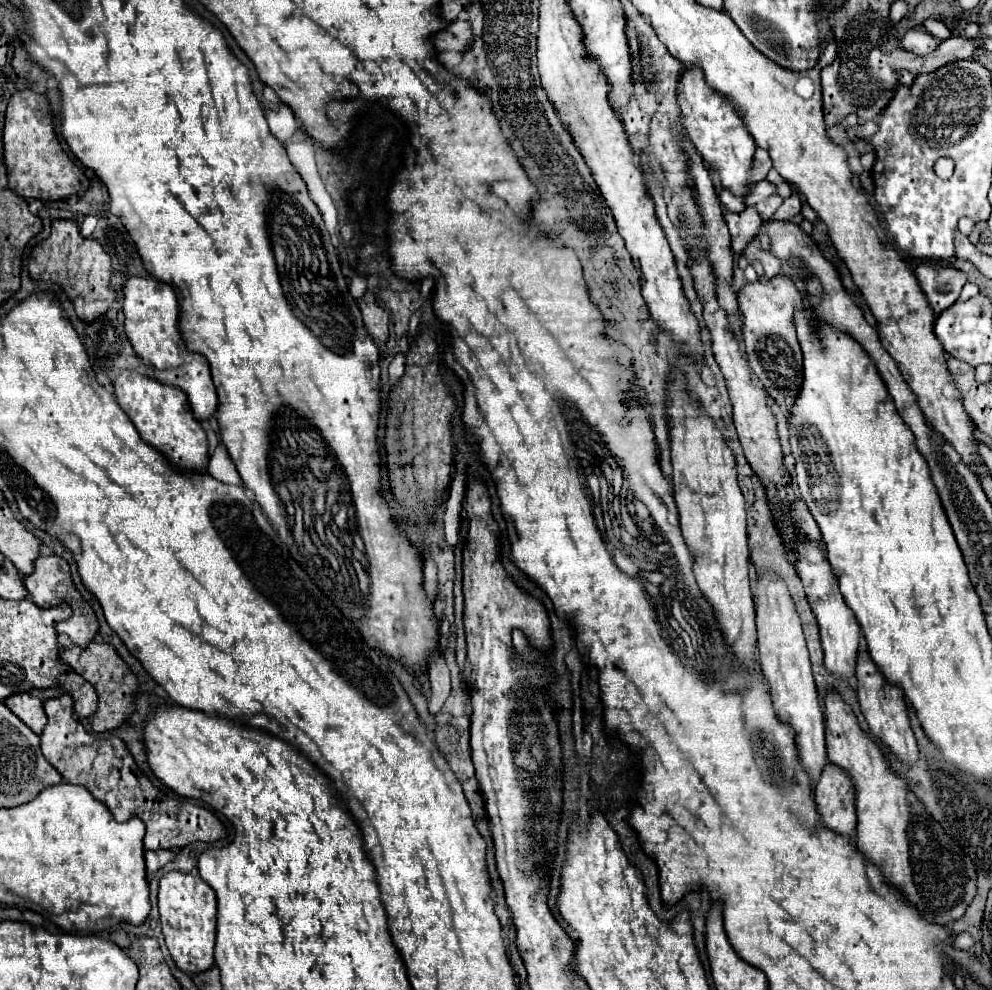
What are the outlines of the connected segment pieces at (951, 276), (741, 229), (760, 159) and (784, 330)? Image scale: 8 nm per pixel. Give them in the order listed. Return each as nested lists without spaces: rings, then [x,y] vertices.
[[[936,263],[918,265],[916,277],[936,313],[942,313],[946,307],[950,307],[960,297],[960,291],[968,281],[966,273],[960,269],[940,267]]]
[[[746,207],[740,213],[730,213],[724,209],[724,219],[732,235],[732,251],[740,255],[746,249],[746,245],[750,243],[750,239],[758,235],[762,219],[754,207]]]
[[[756,149],[754,155],[754,167],[752,167],[752,179],[754,181],[762,181],[766,177],[766,173],[772,169],[772,161],[768,157],[768,153],[764,149]]]
[[[782,273],[774,275],[774,279],[766,283],[754,281],[744,285],[736,297],[742,313],[742,337],[748,363],[764,385],[766,393],[780,405],[784,413],[788,413],[802,385],[802,351],[796,339],[792,315],[794,309],[802,305],[804,297],[798,291],[796,283]]]

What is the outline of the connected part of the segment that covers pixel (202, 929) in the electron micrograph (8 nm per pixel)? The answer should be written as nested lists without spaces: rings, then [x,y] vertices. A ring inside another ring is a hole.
[[[170,871],[160,879],[158,909],[162,933],[176,967],[184,973],[200,973],[214,965],[216,943],[216,893],[200,877],[180,871]]]

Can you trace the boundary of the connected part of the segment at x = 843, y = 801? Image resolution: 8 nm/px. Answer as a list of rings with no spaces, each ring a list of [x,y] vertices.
[[[824,765],[820,781],[814,787],[814,799],[822,823],[840,835],[854,837],[856,831],[856,791],[850,775],[832,765]]]

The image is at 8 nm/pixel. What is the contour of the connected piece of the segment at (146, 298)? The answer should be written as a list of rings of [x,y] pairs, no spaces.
[[[128,277],[124,281],[124,329],[138,357],[152,365],[160,383],[180,387],[194,411],[196,419],[208,419],[216,411],[216,389],[212,385],[208,361],[186,349],[178,333],[178,301],[174,289],[154,277]]]

